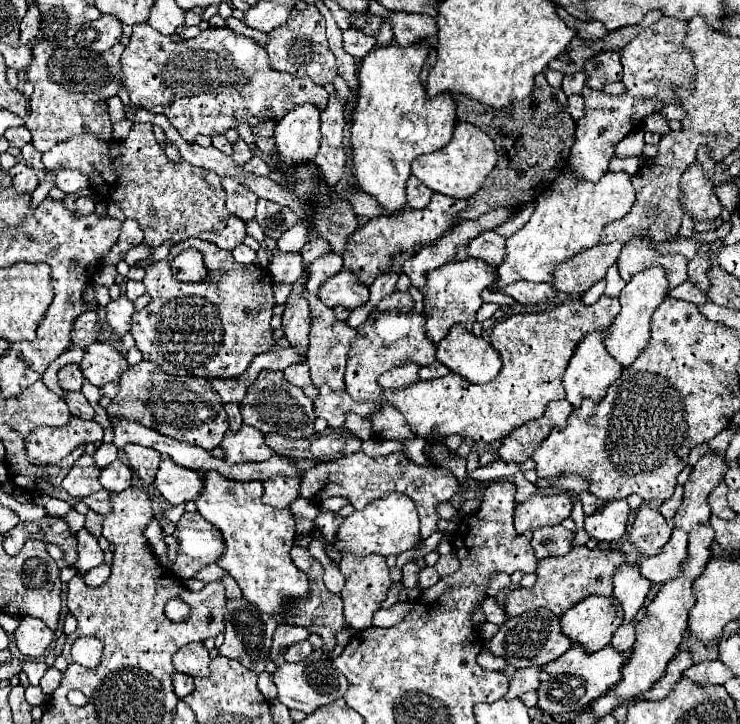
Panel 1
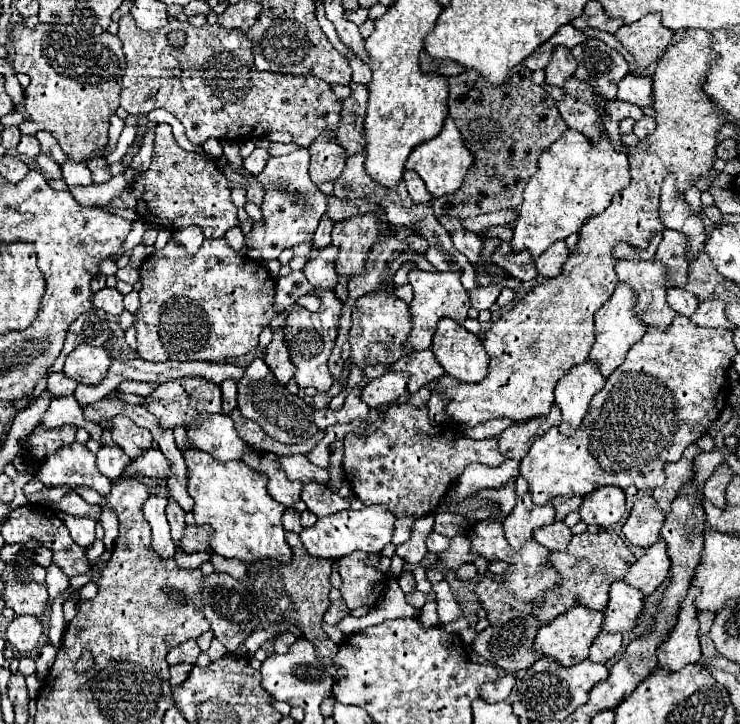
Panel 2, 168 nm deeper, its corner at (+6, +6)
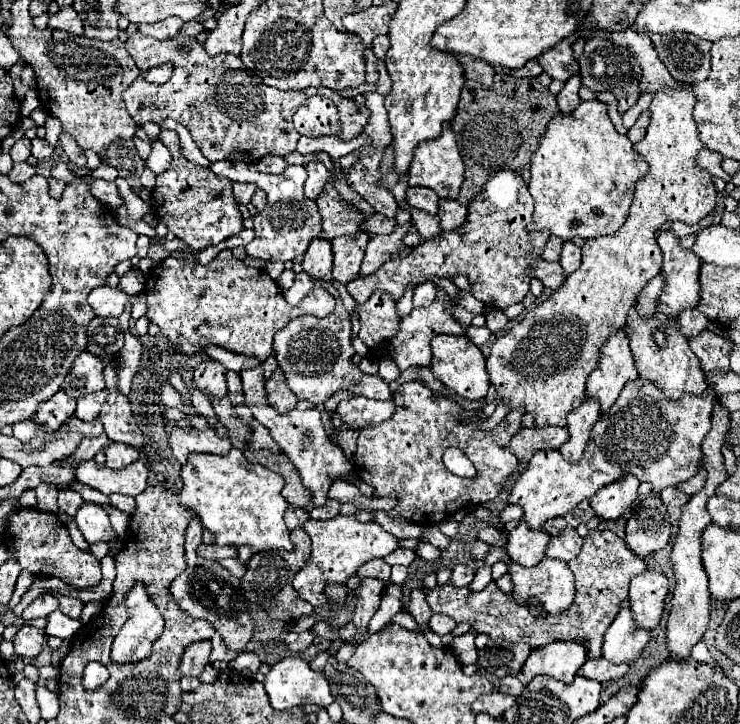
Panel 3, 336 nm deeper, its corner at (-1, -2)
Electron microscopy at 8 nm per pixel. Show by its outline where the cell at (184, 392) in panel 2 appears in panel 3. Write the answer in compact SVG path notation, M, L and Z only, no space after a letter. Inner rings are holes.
M205 361L197 367L193 383L209 401L223 399L223 397L227 397L225 371L227 369L219 361Z

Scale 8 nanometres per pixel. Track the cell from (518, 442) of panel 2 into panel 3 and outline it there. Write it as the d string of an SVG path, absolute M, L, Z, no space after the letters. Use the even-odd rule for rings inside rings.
M551 425L545 429L533 427L533 429L517 431L517 435L513 435L509 447L521 463L527 463L535 451L559 449L567 439L569 439L567 427L557 427L557 425Z

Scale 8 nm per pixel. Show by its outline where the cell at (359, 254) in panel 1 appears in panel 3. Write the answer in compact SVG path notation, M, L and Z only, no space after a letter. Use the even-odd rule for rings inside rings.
M357 231L351 235L341 235L331 241L333 245L333 279L341 285L347 285L349 281L357 279L361 257L365 255L367 243L371 233Z

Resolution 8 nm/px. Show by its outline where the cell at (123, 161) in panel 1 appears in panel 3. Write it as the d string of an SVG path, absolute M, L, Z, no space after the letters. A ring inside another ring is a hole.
M161 131L159 139L169 147L173 161L165 173L157 175L155 189L151 191L151 209L155 219L165 221L167 229L191 249L217 245L223 239L237 235L243 229L243 217L237 209L239 205L233 199L231 181L185 159L179 135L175 131Z

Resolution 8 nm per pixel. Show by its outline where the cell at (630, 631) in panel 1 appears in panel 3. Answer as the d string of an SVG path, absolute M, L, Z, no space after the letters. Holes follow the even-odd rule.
M597 657L597 659L587 659L585 665L581 667L579 675L587 677L587 679L595 679L595 681L601 681L601 683L607 683L607 681L613 681L621 675L625 675L629 669L627 663L611 663L607 661L605 657Z

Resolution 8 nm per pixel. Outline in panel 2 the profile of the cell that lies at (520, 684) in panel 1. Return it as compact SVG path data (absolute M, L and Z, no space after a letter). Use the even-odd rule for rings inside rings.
M514 673L504 675L504 677L496 679L494 683L484 683L478 693L480 693L480 697L482 697L484 701L488 701L488 703L498 703L498 701L506 701L506 699L508 699L512 687L514 687Z

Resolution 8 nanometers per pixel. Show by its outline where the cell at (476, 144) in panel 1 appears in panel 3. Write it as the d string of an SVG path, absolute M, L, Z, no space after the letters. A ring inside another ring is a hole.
M445 123L443 133L439 139L433 141L425 141L419 143L415 153L413 153L413 161L411 161L411 169L409 169L409 185L421 185L421 187L429 187L433 189L441 199L457 199L461 183L465 179L465 163L461 159L461 153L457 149L457 139L453 135L453 129L449 123Z

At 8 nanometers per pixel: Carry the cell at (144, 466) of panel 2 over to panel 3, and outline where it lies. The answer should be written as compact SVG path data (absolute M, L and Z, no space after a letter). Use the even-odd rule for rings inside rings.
M139 457L139 461L131 463L125 469L109 469L105 465L97 465L93 459L85 461L81 465L75 467L75 479L105 493L121 493L121 495L129 495L135 497L145 489L149 477L149 459L147 457Z

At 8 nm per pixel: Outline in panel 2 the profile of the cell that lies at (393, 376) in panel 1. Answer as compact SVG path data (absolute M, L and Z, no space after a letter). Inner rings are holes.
M386 371L382 377L372 379L364 389L362 389L362 401L370 407L376 409L380 405L392 403L396 401L404 391L406 391L406 381L408 375L406 373L394 373L394 371Z

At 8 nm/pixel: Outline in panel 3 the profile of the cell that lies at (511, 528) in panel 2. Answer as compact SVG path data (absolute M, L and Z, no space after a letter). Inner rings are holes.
M521 519L517 527L509 531L507 539L509 557L525 567L533 567L545 557L545 549L551 535L543 529L529 529L525 519Z

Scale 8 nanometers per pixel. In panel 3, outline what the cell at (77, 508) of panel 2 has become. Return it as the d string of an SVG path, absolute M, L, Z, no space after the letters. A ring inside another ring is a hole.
M61 489L59 491L59 511L67 513L69 517L73 517L77 513L77 509L81 507L81 503L85 503L85 501L81 499L79 493L75 493L71 489Z

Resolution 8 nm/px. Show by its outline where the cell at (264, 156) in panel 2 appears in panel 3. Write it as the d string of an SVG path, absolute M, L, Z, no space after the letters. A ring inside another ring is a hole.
M265 155L263 159L259 159L259 161L255 163L255 167L257 167L257 171L261 171L261 173L281 173L281 171L287 167L287 163L283 161L283 157Z

